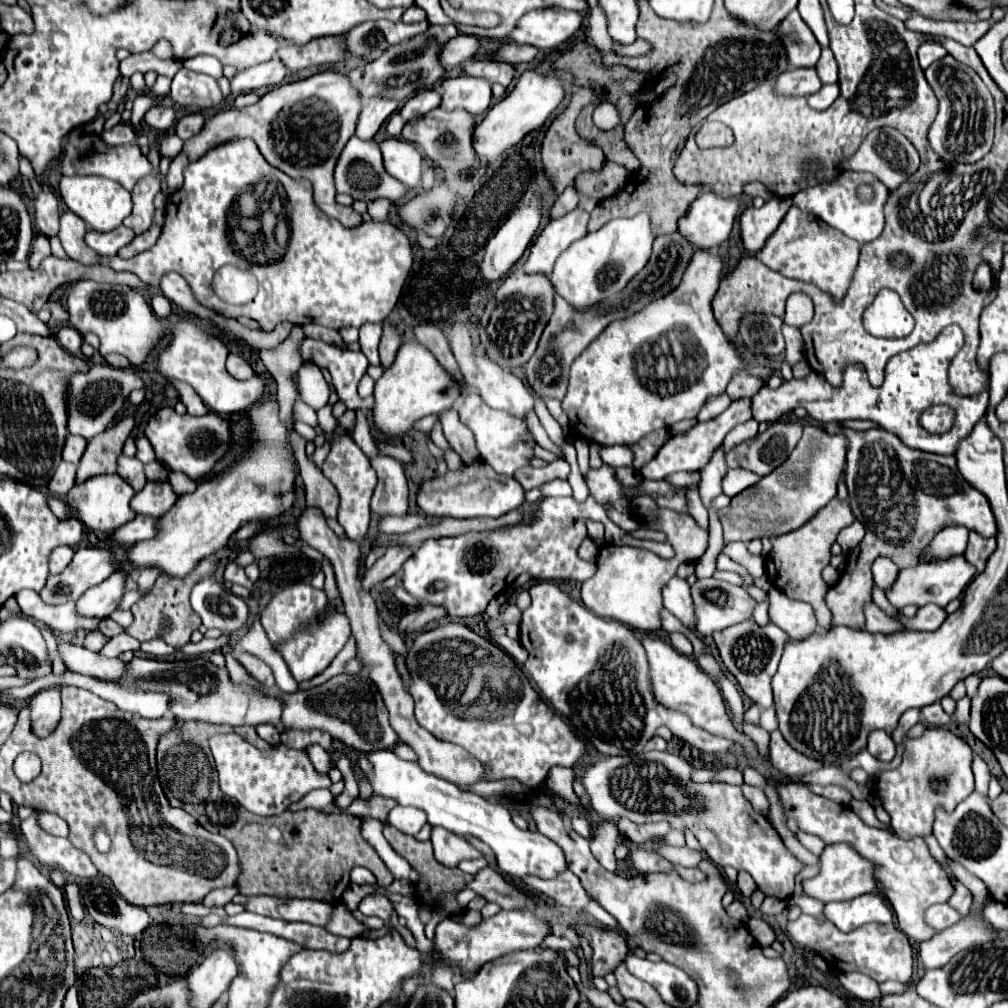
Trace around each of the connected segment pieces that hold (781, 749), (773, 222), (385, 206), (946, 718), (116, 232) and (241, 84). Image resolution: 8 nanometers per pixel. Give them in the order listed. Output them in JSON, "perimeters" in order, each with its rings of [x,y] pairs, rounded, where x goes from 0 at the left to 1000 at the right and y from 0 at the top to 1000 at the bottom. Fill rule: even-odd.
{"perimeters":[[[[772,723],[766,725],[764,755],[766,755],[766,761],[778,769],[804,767],[804,765],[810,765],[815,761],[813,755],[808,755],[808,753],[796,749],[794,745],[786,743],[786,739],[782,739],[782,735],[776,731],[776,727]]],[[[768,195],[758,205],[750,207],[744,205],[736,211],[734,215],[734,229],[736,229],[736,239],[738,245],[744,251],[752,251],[758,247],[762,235],[772,227],[774,219],[786,205],[786,197],[782,195]]],[[[371,199],[369,203],[365,203],[365,211],[371,219],[385,219],[387,199]]],[[[925,697],[925,699],[921,699],[921,701],[913,703],[913,705],[915,705],[915,713],[921,719],[927,719],[927,721],[935,721],[935,719],[940,719],[944,715],[944,711],[937,707],[933,697]]],[[[123,223],[107,229],[107,231],[95,231],[95,229],[87,229],[85,231],[85,243],[89,247],[93,247],[97,253],[115,253],[115,249],[123,243],[127,243],[133,237],[133,231],[129,227],[125,227]]],[[[268,59],[264,63],[252,64],[244,70],[238,70],[232,74],[232,78],[228,80],[228,90],[232,94],[244,92],[244,90],[252,90],[258,86],[270,86],[270,84],[278,84],[284,76],[284,68],[282,64],[278,64],[278,59]]]]}

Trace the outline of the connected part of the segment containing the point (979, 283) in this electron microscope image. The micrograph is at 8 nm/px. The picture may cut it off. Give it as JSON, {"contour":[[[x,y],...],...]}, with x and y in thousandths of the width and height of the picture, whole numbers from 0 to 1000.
{"contour":[[[972,263],[968,273],[966,273],[966,283],[972,289],[981,289],[986,284],[987,275],[984,273],[984,267],[980,263]]]}

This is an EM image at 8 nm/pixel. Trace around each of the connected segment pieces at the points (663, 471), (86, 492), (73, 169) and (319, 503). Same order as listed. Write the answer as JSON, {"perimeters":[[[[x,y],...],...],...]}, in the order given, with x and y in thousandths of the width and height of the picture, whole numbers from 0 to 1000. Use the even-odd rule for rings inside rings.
{"perimeters":[[[[744,396],[726,398],[726,402],[724,402],[718,410],[714,410],[710,416],[700,418],[700,420],[692,420],[690,424],[687,424],[687,426],[681,428],[679,432],[669,432],[665,438],[661,438],[659,443],[653,447],[653,451],[651,451],[645,459],[641,459],[641,461],[637,463],[637,471],[639,471],[641,475],[661,475],[663,471],[673,469],[673,467],[694,467],[694,465],[702,459],[702,455],[704,455],[704,451],[708,449],[708,445],[710,445],[712,441],[716,441],[718,434],[720,434],[730,422],[746,416],[744,410],[746,410],[746,408],[744,408]]],[[[103,469],[103,471],[93,471],[85,475],[83,479],[73,481],[67,491],[65,491],[65,503],[67,503],[67,513],[77,515],[85,525],[93,529],[113,529],[117,523],[123,519],[131,517],[135,513],[133,505],[129,503],[129,497],[133,493],[133,485],[117,471],[117,469]]],[[[81,132],[79,136],[73,136],[73,138],[67,140],[65,148],[60,154],[60,162],[58,162],[58,172],[60,174],[99,174],[99,176],[103,174],[107,178],[115,178],[119,184],[123,184],[123,188],[131,189],[135,180],[149,172],[151,164],[139,152],[137,144],[111,146],[111,144],[105,144],[105,142],[93,142],[91,138],[99,138],[99,136]]],[[[294,445],[294,455],[298,463],[298,473],[302,477],[304,487],[304,501],[310,505],[317,505],[323,513],[333,513],[337,493],[333,483],[319,471],[319,467],[304,455],[302,445]]]]}

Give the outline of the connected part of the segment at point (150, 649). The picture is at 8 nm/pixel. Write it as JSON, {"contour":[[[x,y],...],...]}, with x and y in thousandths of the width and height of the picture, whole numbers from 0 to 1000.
{"contour":[[[149,634],[149,636],[143,636],[141,642],[139,642],[143,648],[147,648],[149,652],[165,652],[165,650],[175,650],[177,644],[169,642],[167,638],[163,638],[161,634]]]}

